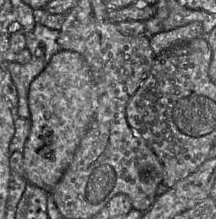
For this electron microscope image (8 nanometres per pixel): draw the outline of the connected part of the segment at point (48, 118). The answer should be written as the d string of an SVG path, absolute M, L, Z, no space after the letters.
M68 50L54 54L30 84L28 105L31 130L22 152L25 177L29 184L51 193L71 163L98 107L97 88L84 58Z

